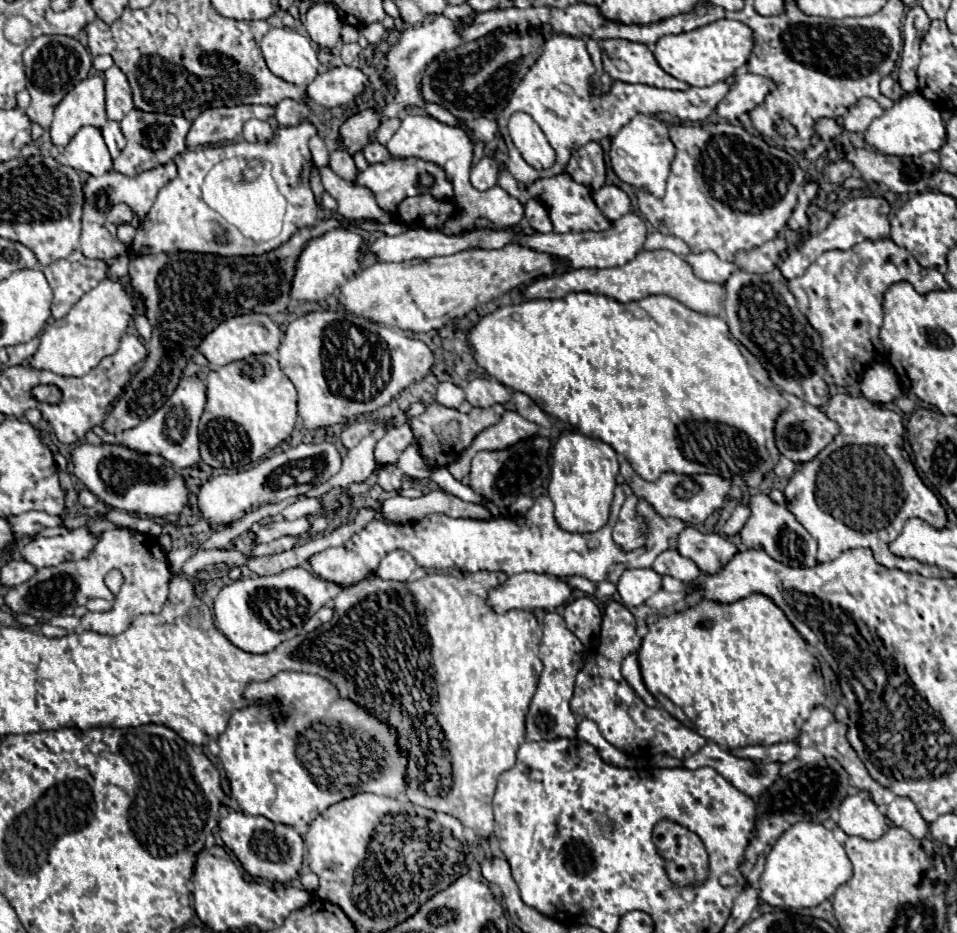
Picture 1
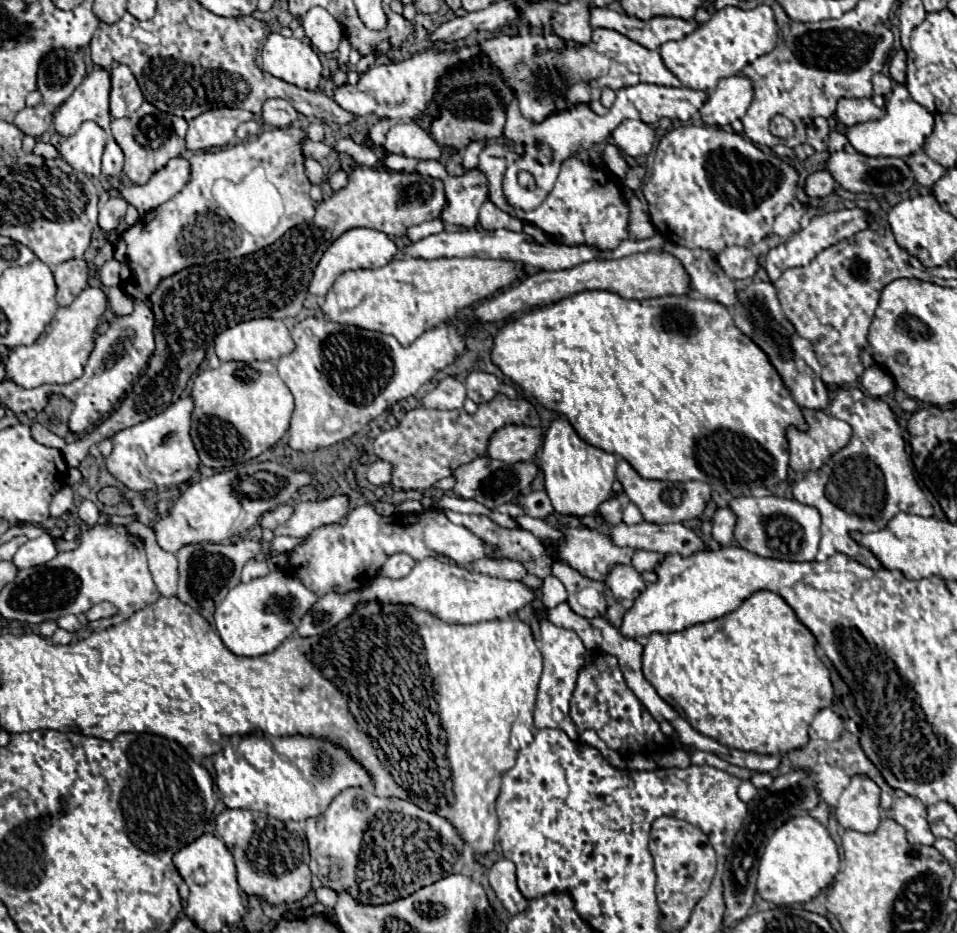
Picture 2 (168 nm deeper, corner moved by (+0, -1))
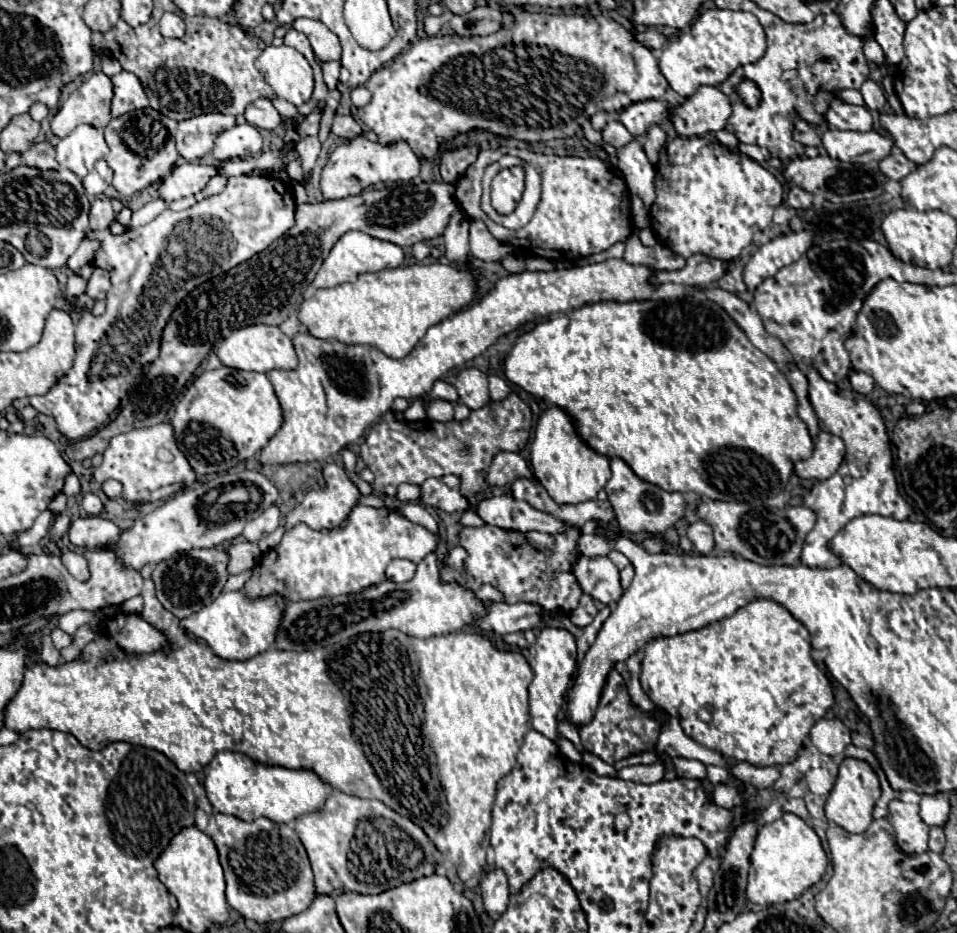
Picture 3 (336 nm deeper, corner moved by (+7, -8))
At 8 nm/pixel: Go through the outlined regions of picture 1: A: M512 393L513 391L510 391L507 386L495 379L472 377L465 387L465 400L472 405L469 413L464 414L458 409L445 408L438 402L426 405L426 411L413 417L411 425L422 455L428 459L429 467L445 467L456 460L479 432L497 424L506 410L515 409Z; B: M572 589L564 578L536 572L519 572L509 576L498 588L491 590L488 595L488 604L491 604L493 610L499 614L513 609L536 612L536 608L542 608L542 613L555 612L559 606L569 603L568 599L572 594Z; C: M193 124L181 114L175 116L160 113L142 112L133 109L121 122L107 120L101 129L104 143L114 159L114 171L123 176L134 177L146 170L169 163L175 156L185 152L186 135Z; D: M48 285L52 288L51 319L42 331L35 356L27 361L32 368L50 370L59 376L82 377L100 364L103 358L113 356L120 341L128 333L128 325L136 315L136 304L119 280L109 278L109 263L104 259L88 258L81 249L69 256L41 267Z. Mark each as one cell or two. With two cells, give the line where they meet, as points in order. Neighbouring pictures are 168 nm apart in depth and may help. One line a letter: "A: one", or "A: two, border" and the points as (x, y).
A: two, border (511, 402), (494, 403), (489, 407), (472, 407)
B: one
C: two, border (119, 123), (119, 128), (126, 141), (115, 159)
D: two, border (108, 277), (99, 281), (93, 276), (89, 290), (69, 308), (67, 314), (51, 319)

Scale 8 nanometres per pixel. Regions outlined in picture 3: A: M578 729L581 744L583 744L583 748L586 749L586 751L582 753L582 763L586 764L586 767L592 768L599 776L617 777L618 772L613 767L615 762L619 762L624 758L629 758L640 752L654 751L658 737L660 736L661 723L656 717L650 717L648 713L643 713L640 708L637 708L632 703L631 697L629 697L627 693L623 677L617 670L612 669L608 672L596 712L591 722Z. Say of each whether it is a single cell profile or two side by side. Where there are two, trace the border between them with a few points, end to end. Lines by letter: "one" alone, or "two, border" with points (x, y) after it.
A: two, border (586, 750), (594, 755), (598, 755), (612, 765)

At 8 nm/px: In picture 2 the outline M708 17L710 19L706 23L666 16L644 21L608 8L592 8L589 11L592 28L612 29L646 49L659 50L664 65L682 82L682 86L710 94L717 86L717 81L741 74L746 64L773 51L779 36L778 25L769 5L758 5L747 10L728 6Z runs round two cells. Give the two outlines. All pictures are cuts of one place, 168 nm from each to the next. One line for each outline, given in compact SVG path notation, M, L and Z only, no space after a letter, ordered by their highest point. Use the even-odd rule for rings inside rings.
M758 5L752 9L728 6L708 15L710 19L684 36L681 41L668 41L659 48L660 56L667 69L682 82L682 86L710 94L717 81L741 74L748 63L766 55L776 47L778 25L769 5Z
M592 8L589 11L589 22L592 28L603 27L605 29L612 29L651 50L659 50L661 45L668 41L681 41L681 39L684 39L684 36L692 33L698 27L696 19L685 21L677 17L658 16L644 21L638 19L638 17L617 13L608 8Z

